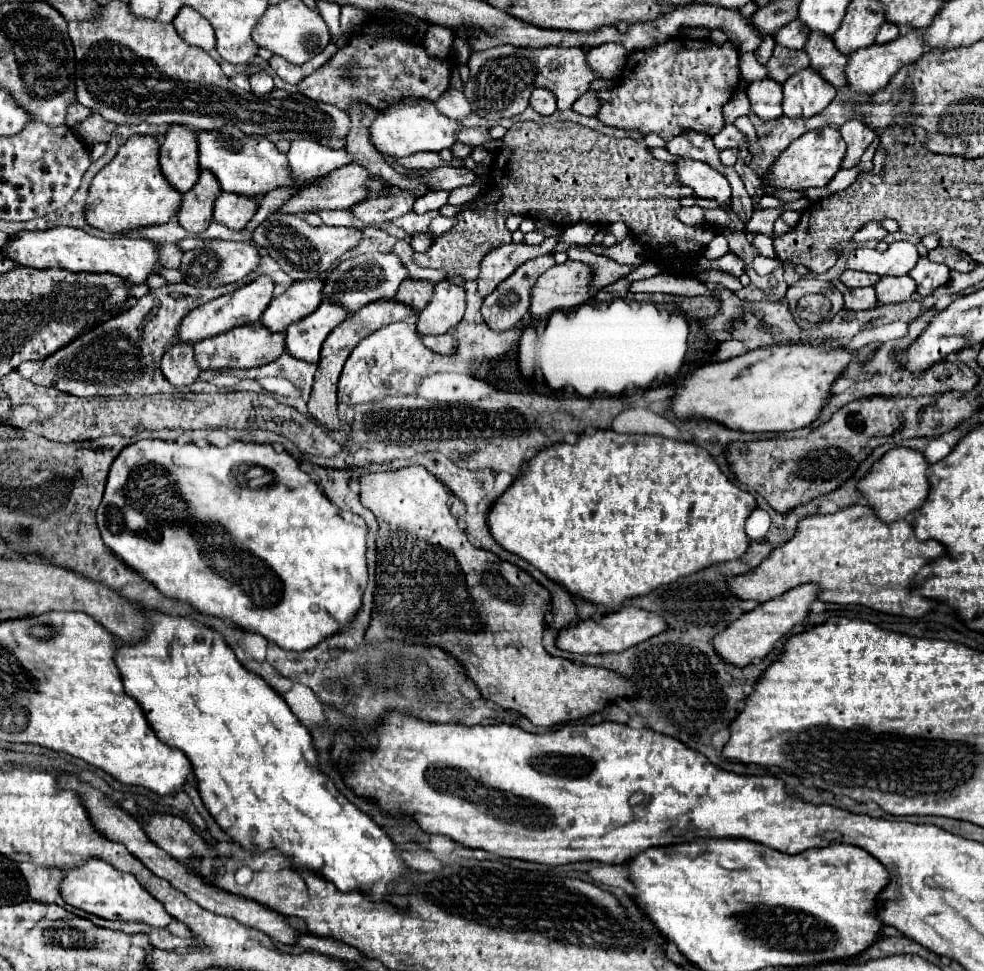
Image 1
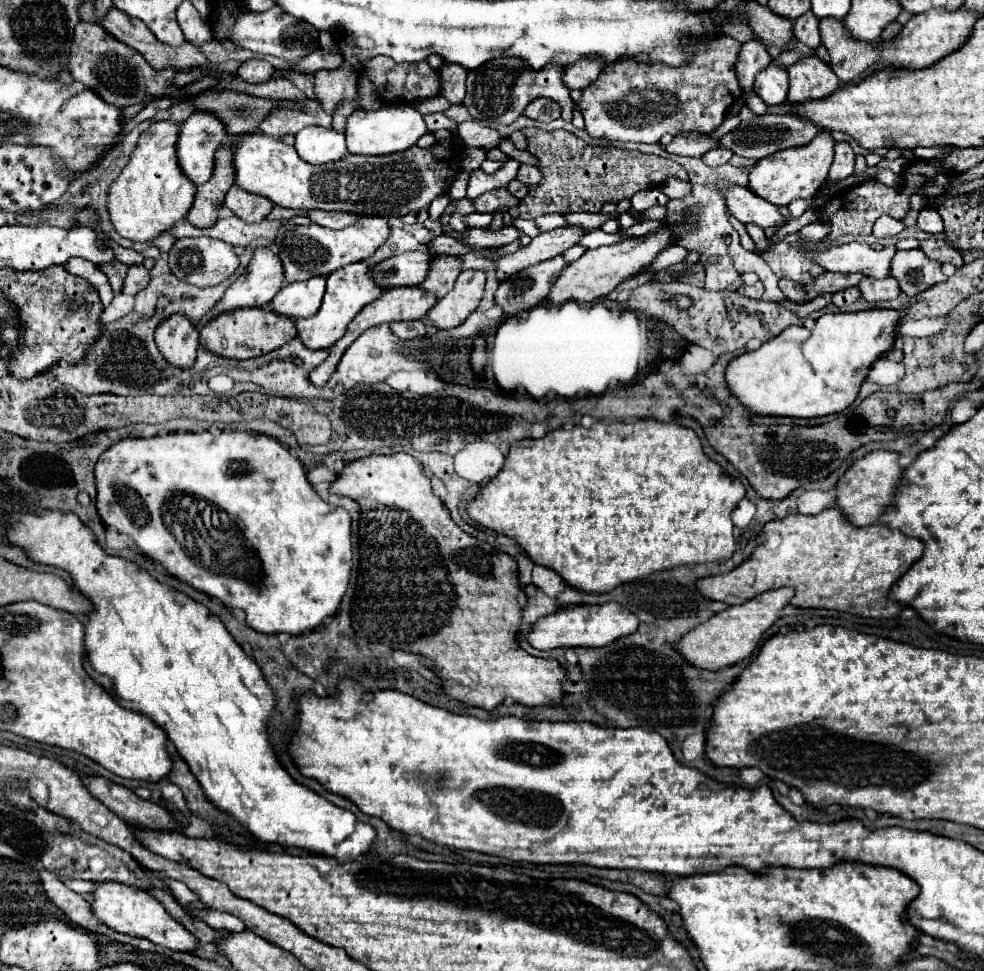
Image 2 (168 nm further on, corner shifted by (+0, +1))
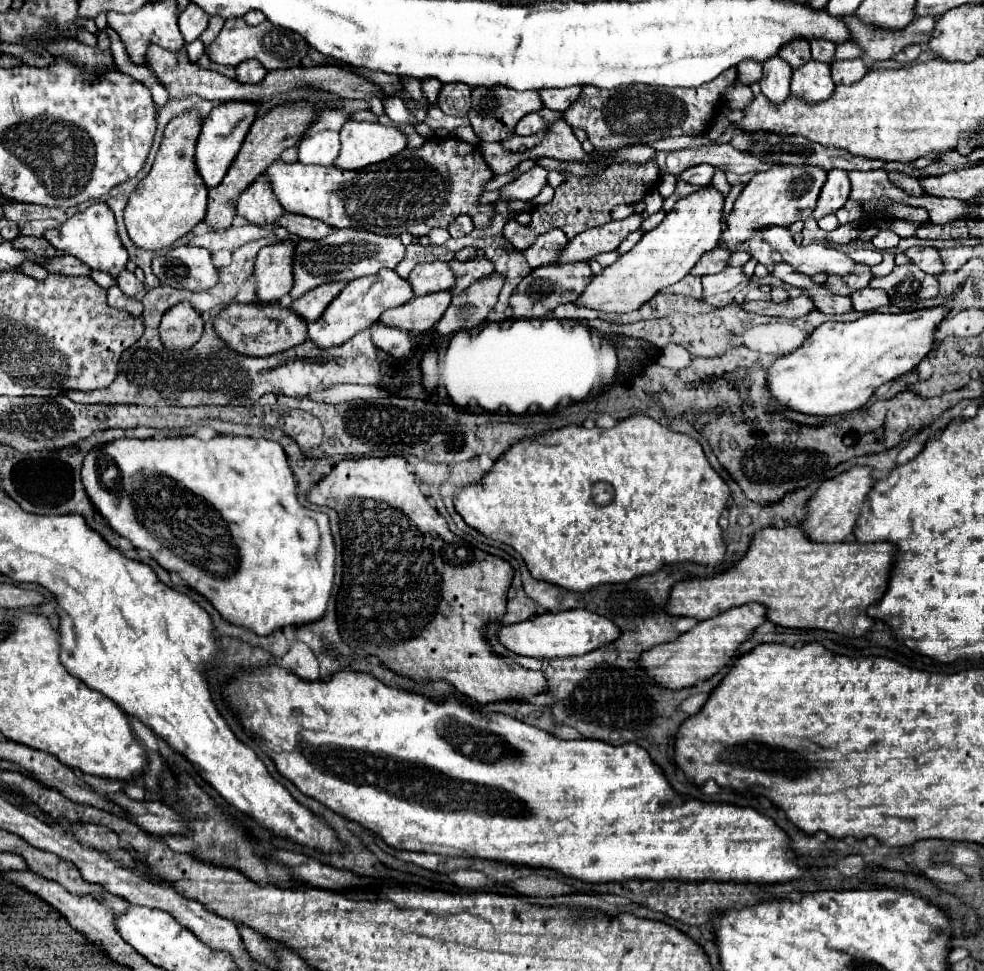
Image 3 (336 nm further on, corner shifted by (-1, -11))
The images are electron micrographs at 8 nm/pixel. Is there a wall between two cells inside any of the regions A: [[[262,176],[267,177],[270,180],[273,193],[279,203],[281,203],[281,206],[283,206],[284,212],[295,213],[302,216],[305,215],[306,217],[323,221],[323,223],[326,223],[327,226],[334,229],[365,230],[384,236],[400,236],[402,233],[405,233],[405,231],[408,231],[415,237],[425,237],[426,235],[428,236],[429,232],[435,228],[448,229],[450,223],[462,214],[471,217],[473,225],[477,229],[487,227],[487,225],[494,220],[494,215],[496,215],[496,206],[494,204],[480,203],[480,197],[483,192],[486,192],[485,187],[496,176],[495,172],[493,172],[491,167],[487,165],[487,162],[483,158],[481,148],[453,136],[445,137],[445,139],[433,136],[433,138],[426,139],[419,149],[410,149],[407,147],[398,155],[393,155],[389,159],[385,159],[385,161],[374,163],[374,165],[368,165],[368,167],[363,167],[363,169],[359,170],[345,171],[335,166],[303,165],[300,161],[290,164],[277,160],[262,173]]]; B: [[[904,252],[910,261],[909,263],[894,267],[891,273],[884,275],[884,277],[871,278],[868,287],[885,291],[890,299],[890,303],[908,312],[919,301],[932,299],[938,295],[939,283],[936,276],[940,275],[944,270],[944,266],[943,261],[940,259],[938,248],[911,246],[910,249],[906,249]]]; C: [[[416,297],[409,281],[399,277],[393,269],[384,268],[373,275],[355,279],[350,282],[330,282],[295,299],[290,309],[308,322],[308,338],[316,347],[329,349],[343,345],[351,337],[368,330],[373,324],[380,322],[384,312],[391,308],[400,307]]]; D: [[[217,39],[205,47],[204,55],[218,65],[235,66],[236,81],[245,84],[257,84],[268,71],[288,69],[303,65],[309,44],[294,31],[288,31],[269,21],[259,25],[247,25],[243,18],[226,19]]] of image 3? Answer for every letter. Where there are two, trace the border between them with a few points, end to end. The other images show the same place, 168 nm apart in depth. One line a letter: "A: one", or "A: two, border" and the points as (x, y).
A: one
B: two, border (910, 262), (916, 264), (923, 271), (935, 276)
C: two, border (347, 282), (323, 312), (316, 319), (308, 322)
D: two, border (235, 66), (246, 58), (254, 58), (268, 70)

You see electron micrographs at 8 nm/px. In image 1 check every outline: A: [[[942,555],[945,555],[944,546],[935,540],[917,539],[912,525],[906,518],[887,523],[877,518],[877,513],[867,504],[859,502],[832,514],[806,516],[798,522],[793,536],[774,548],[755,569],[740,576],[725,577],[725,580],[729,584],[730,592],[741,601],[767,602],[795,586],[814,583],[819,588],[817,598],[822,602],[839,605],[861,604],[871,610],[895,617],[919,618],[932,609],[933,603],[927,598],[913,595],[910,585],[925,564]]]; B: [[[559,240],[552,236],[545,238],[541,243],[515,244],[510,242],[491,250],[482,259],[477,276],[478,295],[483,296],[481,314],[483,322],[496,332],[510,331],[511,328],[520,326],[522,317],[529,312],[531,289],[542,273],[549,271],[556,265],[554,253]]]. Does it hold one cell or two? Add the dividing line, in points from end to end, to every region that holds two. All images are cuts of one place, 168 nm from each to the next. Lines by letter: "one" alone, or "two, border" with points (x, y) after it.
A: one
B: two, border (552, 255), (538, 255), (525, 261), (484, 297)

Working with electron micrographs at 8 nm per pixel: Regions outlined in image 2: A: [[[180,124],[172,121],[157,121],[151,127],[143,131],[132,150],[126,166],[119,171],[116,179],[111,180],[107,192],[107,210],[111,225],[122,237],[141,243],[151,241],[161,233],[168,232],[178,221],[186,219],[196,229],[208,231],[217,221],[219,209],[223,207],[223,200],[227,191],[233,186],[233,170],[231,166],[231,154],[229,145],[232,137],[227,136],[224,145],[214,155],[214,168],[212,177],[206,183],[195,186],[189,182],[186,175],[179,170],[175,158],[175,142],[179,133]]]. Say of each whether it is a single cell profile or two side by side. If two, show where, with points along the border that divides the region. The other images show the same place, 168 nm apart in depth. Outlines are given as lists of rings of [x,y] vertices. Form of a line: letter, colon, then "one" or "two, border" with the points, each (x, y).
A: two, border (197, 186), (191, 202), (185, 218)

